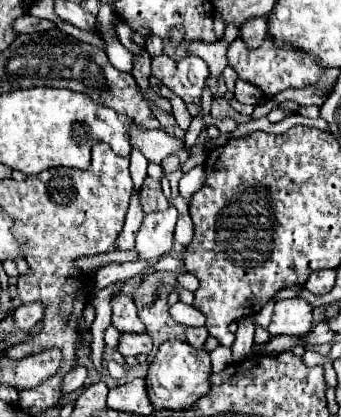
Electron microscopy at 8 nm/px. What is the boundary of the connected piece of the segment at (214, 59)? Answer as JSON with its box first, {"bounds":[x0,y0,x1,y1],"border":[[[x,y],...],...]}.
{"bounds":[187,22,239,99],"border":[[[229,22],[225,28],[225,36],[221,40],[213,43],[203,43],[200,41],[191,41],[187,46],[187,52],[193,56],[203,58],[209,64],[210,76],[206,80],[206,86],[209,88],[212,99],[219,96],[217,91],[218,77],[223,68],[227,66],[227,48],[229,44],[239,36],[239,26]]]}

